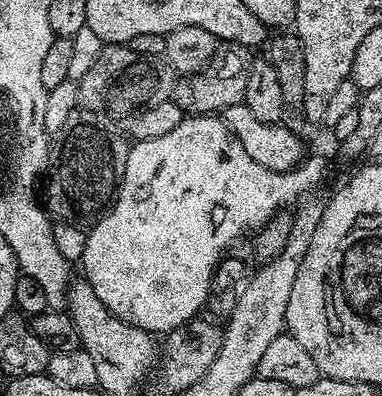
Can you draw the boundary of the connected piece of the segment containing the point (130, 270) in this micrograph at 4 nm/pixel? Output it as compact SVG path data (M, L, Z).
M185 116L182 117L179 128L171 128L163 136L154 138L143 138L134 141L129 147L127 164L121 177L121 189L117 191L108 210L92 223L88 231L89 239L87 248L83 252L79 266L85 269L84 281L95 288L95 296L107 304L107 308L115 316L119 316L124 322L135 324L139 328L149 331L154 336L168 335L171 330L178 330L186 322L193 321L206 309L206 302L209 298L211 280L219 262L222 261L224 251L236 238L241 238L245 233L262 230L263 227L277 214L282 213L286 208L293 208L298 205L306 196L312 195L313 190L325 178L325 162L321 158L306 157L296 169L289 171L272 171L265 168L256 160L247 156L246 149L241 145L240 140L228 129L220 117L217 116Z

